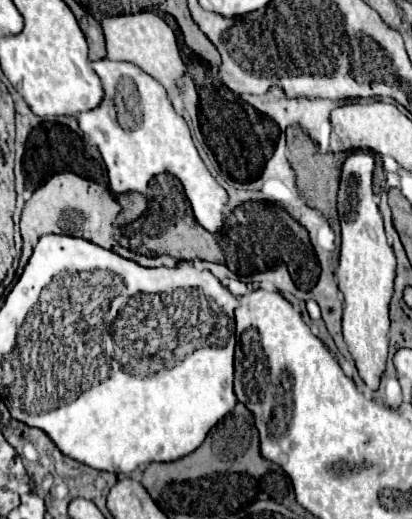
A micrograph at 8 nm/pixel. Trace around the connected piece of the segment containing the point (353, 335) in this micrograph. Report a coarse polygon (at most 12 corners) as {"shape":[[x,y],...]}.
{"shape":[[374,157],[342,165],[338,287],[360,377],[388,355],[396,257],[372,191]]}

